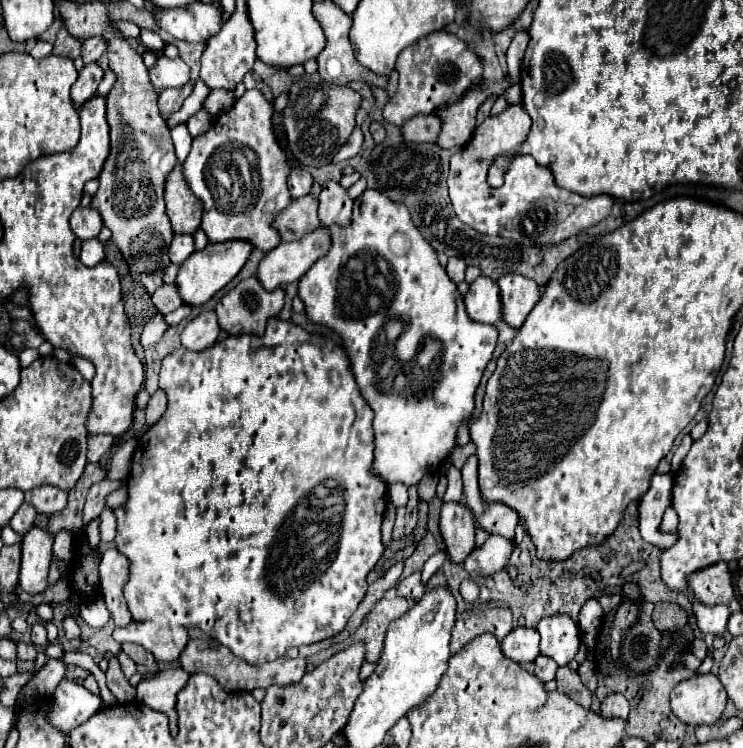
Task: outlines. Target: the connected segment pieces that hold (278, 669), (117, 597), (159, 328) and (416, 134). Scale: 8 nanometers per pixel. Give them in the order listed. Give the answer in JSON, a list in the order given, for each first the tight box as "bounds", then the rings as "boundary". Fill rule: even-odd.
[{"bounds":[179,640,307,690],"boundary":[[[189,640],[185,650],[179,656],[181,668],[187,674],[207,674],[213,676],[223,690],[255,690],[255,688],[269,688],[269,686],[291,686],[297,684],[303,674],[307,672],[307,660],[305,658],[277,658],[273,662],[265,664],[247,664],[241,658],[229,656],[229,650],[221,646],[215,640]]]},{"bounds":[99,550,133,626],"boundary":[[[107,550],[99,564],[99,576],[101,592],[115,626],[127,626],[129,622],[133,622],[127,600],[123,596],[123,588],[129,578],[129,560],[117,550]]]},{"bounds":[141,316,167,346],"boundary":[[[163,316],[153,318],[153,320],[147,322],[145,328],[143,328],[141,344],[143,344],[143,346],[151,346],[151,344],[155,344],[155,342],[163,336],[165,330],[167,330],[167,322],[165,322],[165,318],[163,318]]]},{"bounds":[403,114,443,142],"boundary":[[[435,114],[429,116],[417,116],[405,122],[403,136],[409,142],[435,142],[439,138],[439,132],[443,128],[443,120]]]}]

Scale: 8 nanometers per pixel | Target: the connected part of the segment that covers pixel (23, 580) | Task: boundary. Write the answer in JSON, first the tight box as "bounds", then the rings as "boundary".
{"bounds":[19,526,53,594],"boundary":[[[33,526],[21,542],[21,574],[19,586],[29,594],[39,594],[47,588],[49,560],[53,556],[53,538],[47,530]]]}

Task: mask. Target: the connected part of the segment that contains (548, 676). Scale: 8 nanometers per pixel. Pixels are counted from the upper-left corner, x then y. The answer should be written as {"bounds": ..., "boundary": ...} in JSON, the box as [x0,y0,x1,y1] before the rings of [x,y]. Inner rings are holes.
{"bounds":[535,656,557,682],"boundary":[[[539,656],[535,660],[535,676],[541,680],[541,682],[549,682],[555,678],[555,672],[557,672],[557,664],[551,662],[551,658],[545,658],[545,656]]]}

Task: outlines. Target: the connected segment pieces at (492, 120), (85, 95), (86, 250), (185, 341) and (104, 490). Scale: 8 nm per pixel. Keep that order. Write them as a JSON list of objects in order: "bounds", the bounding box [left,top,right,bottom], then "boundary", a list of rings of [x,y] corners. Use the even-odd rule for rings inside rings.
[{"bounds":[447,104,613,246],"boundary":[[[523,104],[517,106],[507,106],[505,112],[501,112],[499,116],[487,116],[473,132],[471,140],[463,146],[461,152],[453,154],[451,158],[451,170],[449,170],[449,178],[447,178],[447,186],[449,186],[449,198],[453,204],[455,214],[473,230],[481,232],[481,234],[489,234],[489,236],[499,236],[503,234],[503,238],[515,240],[523,246],[547,246],[547,244],[559,244],[575,234],[579,234],[581,230],[601,222],[613,206],[613,198],[607,194],[599,194],[599,196],[581,196],[581,194],[573,194],[569,190],[563,190],[555,184],[555,176],[551,170],[547,170],[545,166],[539,166],[529,154],[519,154],[517,148],[527,140],[531,130],[531,118],[525,110]],[[499,154],[513,154],[509,160],[507,170],[503,172],[503,186],[493,188],[487,182],[487,172],[493,166],[493,162],[497,160]]]},{"bounds":[71,64,103,108],"boundary":[[[87,64],[81,72],[79,72],[79,78],[77,82],[71,86],[71,100],[77,108],[83,106],[85,100],[93,98],[97,94],[97,86],[103,78],[103,68],[99,64]]]},{"bounds":[81,238,105,266],"boundary":[[[95,238],[95,240],[87,240],[83,242],[83,248],[81,248],[81,262],[85,266],[97,266],[99,262],[105,260],[105,254],[103,254],[103,244]]]},{"bounds":[181,310,221,352],"boundary":[[[213,310],[201,312],[181,332],[181,344],[191,352],[201,352],[213,346],[219,334],[221,334],[221,326],[217,322],[217,314]]]},{"bounds":[83,478,125,530],"boundary":[[[105,478],[103,482],[95,484],[95,486],[88,491],[83,509],[83,530],[89,522],[99,517],[99,514],[103,512],[103,508],[105,508],[105,498],[107,498],[113,490],[121,488],[123,484],[125,484],[125,482],[113,482],[113,480],[109,480],[109,478]]]}]

